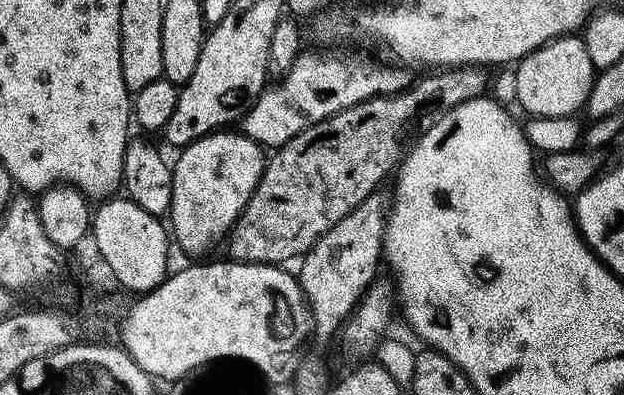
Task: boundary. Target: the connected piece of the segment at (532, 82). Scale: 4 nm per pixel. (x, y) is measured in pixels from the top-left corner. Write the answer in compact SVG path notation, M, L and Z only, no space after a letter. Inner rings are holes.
M564 35L545 42L540 49L519 60L513 70L517 81L515 101L531 117L570 117L578 114L586 106L597 72L579 35Z

